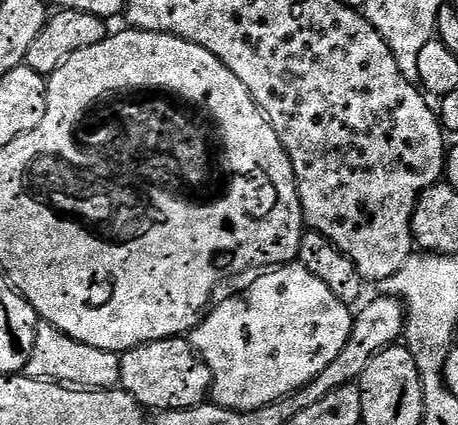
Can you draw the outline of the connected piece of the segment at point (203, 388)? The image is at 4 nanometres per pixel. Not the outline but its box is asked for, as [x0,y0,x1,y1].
[119,339,211,409]

